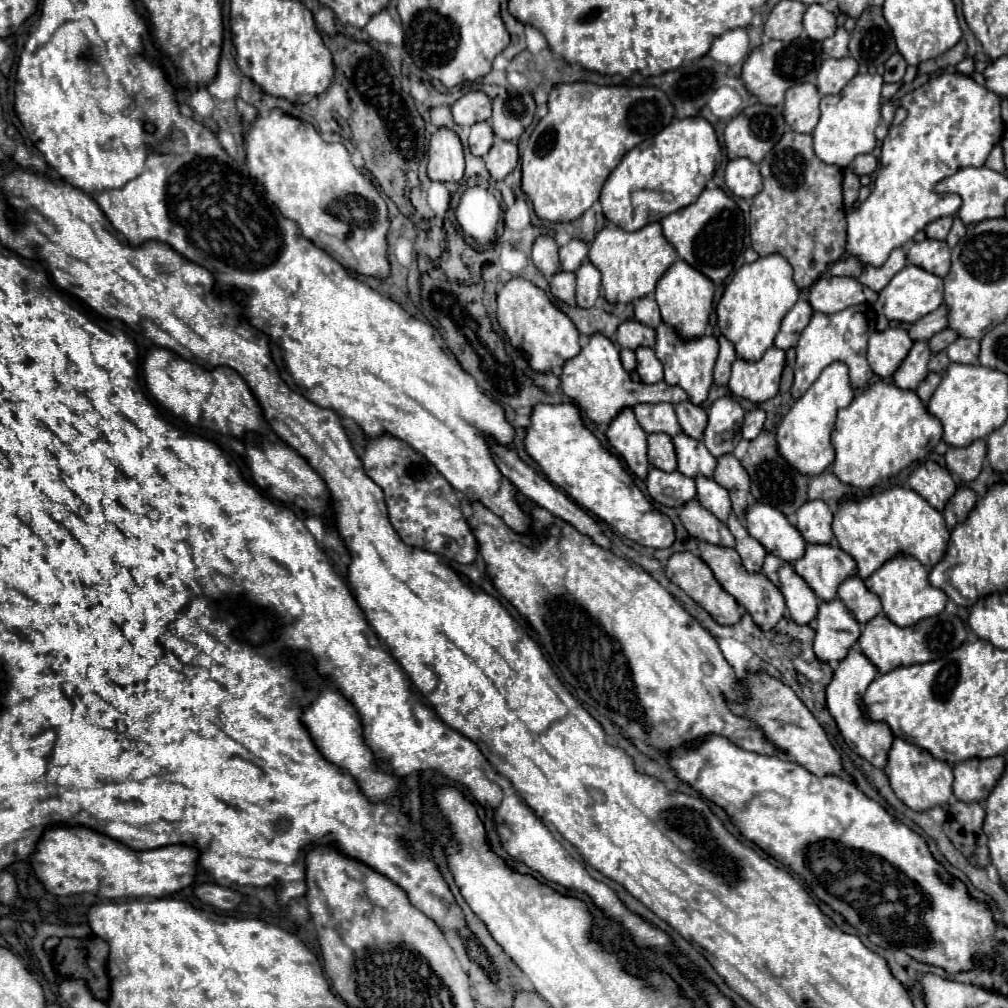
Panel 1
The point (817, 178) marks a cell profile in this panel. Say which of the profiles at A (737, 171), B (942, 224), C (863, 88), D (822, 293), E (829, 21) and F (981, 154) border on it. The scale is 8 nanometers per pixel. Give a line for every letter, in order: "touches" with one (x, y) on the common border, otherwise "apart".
A: touches (761, 180)
B: apart
C: touches (820, 158)
D: touches (814, 282)
E: apart
F: touches (846, 232)

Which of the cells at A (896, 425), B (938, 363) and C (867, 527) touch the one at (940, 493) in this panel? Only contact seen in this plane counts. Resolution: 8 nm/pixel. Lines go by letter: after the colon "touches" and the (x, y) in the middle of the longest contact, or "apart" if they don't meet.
A: touches (919, 461)
B: apart
C: touches (923, 498)

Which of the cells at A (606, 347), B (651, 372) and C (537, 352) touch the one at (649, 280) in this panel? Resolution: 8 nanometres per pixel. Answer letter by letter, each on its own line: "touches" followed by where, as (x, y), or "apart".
A: apart
B: apart
C: apart

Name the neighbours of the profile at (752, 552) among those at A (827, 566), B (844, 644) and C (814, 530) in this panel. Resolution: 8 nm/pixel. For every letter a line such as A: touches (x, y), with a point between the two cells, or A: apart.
A: apart
B: apart
C: apart

